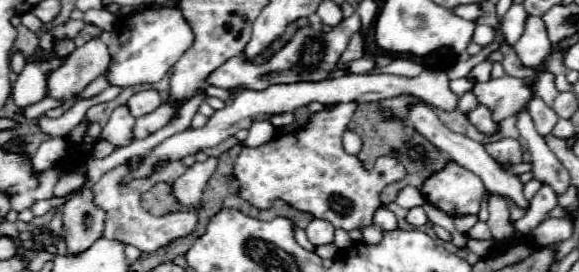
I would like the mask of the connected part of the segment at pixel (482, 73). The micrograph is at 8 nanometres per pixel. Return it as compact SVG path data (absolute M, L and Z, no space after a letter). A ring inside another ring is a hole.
M483 61L469 71L469 77L475 77L477 81L489 81L491 79L491 67L485 65L485 61Z

